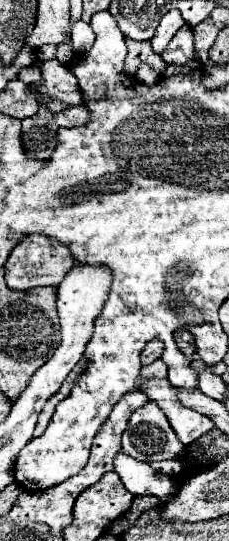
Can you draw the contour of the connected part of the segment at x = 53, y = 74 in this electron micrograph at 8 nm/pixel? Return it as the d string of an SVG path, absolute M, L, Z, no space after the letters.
M57 59L43 61L41 81L31 83L29 89L37 93L39 103L47 103L49 111L61 111L67 105L81 105L81 89L75 75Z

